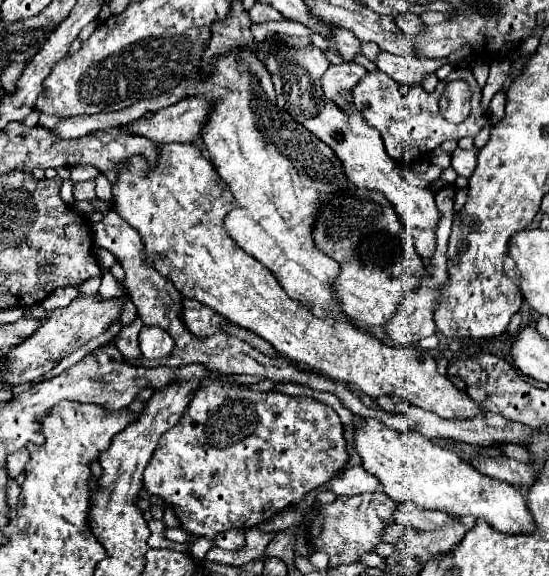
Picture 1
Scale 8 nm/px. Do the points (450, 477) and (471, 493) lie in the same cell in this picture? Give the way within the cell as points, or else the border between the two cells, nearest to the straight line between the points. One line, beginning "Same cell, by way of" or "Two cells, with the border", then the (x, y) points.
Same cell, by way of (463, 484)

